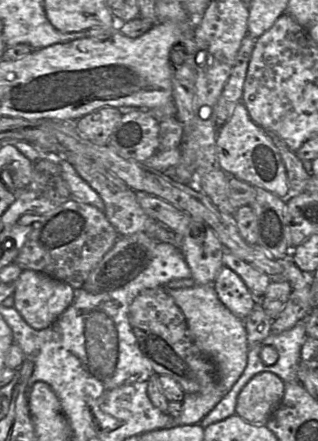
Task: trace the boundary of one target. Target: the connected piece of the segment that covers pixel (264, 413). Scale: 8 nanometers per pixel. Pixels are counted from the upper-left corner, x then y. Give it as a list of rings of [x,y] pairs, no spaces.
[[[261,372],[241,390],[236,414],[253,425],[266,425],[279,406],[285,392],[285,382],[276,374]]]

